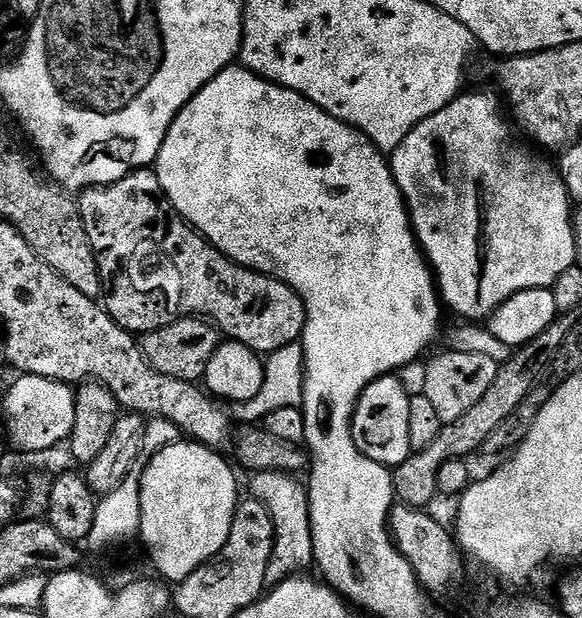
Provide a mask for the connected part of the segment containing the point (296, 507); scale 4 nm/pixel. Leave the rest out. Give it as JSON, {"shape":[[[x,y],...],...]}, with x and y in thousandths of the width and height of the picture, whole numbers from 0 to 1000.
{"shape":[[[483,762],[442,764],[430,788],[431,803],[455,817],[467,837],[471,856],[471,888],[455,935],[462,951],[473,951],[495,935],[517,929],[526,917],[538,916],[540,883],[534,869],[531,799],[507,777],[507,770]]]}

